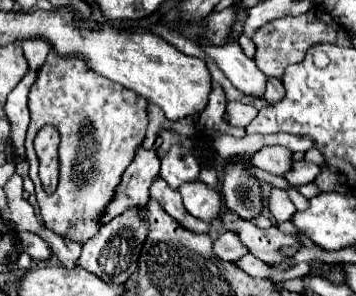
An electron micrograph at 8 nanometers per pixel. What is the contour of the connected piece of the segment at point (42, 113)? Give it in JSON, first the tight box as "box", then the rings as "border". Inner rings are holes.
{"box":[25,51,149,245],"border":[[[51,51],[31,87],[29,111],[31,123],[25,137],[25,157],[31,167],[29,177],[35,183],[45,227],[65,241],[83,245],[99,231],[107,203],[115,197],[115,187],[125,167],[145,139],[149,125],[147,101],[135,91],[127,91],[123,85],[93,73],[83,61],[63,59]],[[43,125],[53,125],[61,137],[59,185],[53,195],[47,195],[41,187],[39,159],[33,149],[33,139]]]}

